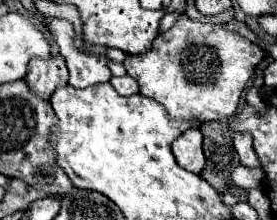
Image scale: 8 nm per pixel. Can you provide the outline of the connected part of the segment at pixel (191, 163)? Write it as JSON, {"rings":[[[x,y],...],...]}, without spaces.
{"rings":[[[187,129],[175,143],[173,143],[173,155],[177,163],[191,171],[201,173],[205,167],[205,155],[201,149],[201,131],[199,129]]]}

